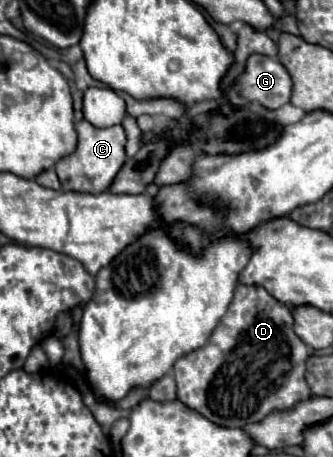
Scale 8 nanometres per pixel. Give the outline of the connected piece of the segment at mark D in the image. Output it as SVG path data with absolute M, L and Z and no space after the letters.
M237 284L233 300L207 344L175 362L177 400L227 428L259 422L273 408L285 410L311 396L305 382L307 356L309 348L293 332L291 310L261 286Z

